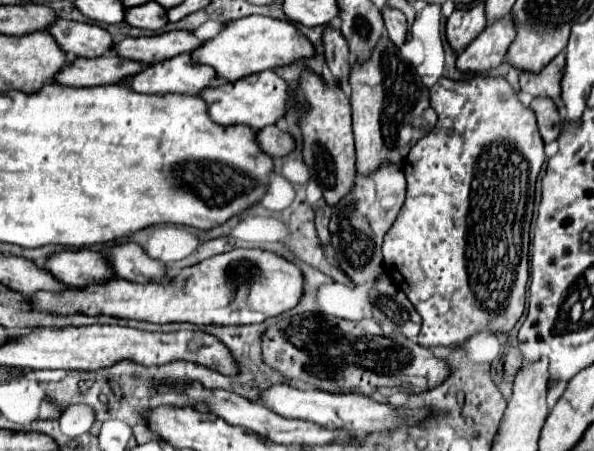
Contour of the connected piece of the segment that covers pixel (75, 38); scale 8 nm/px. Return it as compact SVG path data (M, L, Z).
M58 19L48 31L72 59L100 57L102 53L108 53L114 47L112 35L100 25Z

